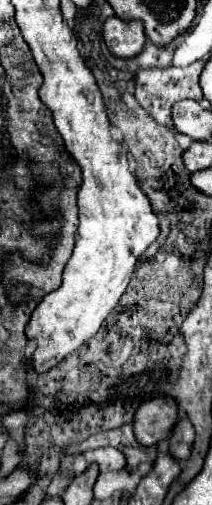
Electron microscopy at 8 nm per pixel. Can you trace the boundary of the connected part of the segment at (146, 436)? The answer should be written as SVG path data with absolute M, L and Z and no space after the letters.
M171 395L155 397L139 405L135 413L135 437L141 445L157 445L169 439L179 419L179 401Z

